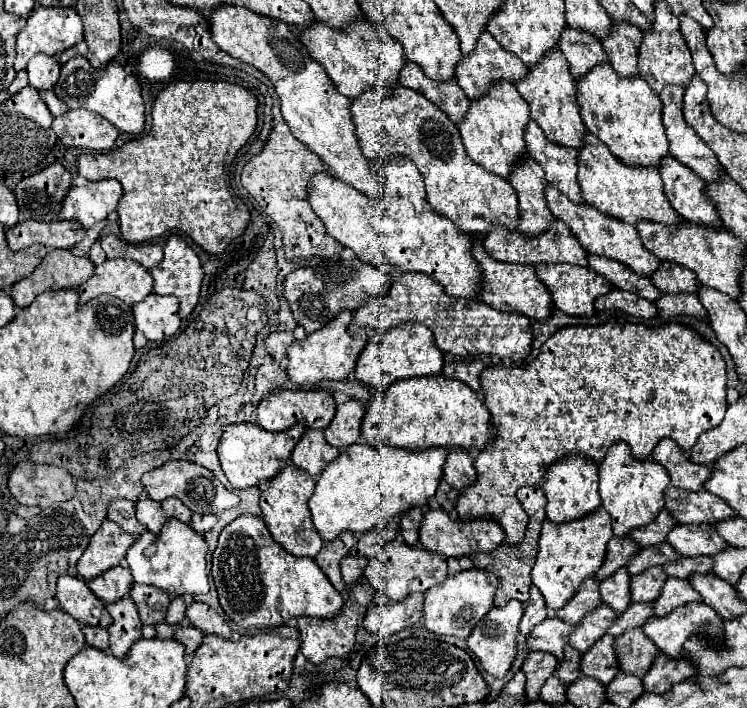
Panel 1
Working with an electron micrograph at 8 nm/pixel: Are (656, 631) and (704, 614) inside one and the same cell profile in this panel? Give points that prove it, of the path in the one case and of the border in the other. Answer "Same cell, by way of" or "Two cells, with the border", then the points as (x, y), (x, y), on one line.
Same cell, by way of (687, 620)

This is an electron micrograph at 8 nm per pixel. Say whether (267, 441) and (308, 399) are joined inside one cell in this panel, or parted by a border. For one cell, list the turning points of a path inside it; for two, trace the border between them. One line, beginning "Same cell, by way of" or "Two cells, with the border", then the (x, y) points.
Two cells, with the border (257, 423), (264, 430), (270, 432), (287, 430), (298, 422), (306, 423), (307, 429)

